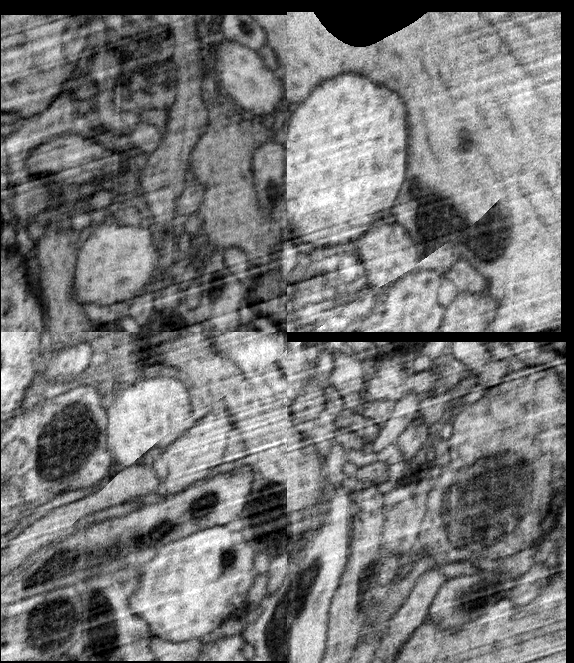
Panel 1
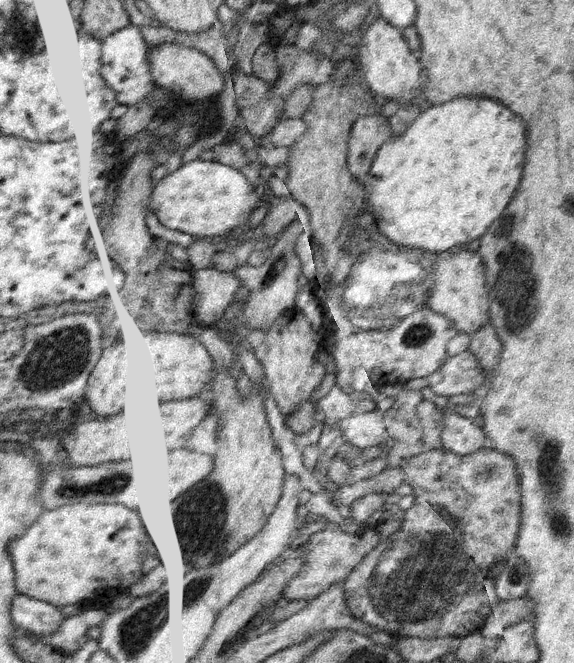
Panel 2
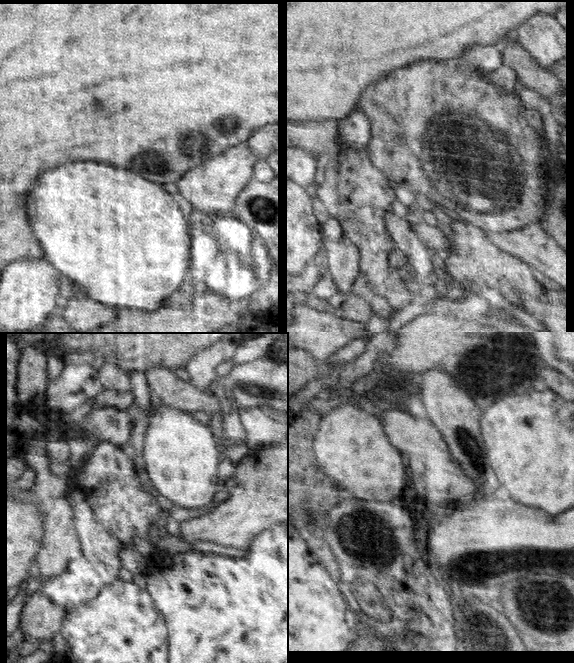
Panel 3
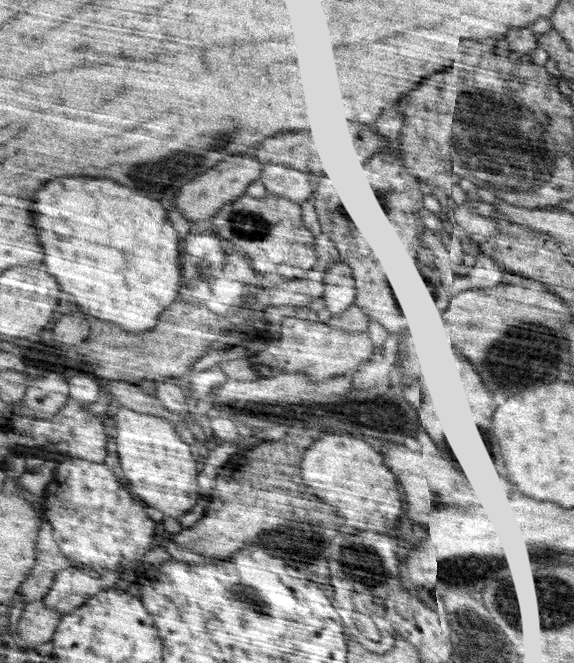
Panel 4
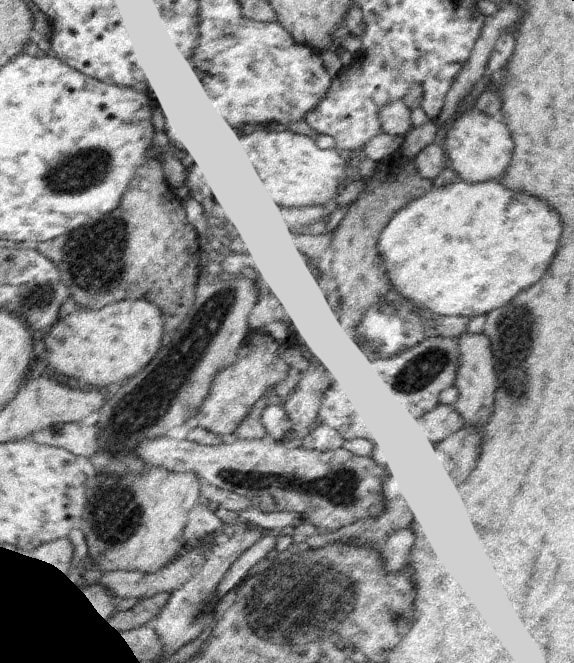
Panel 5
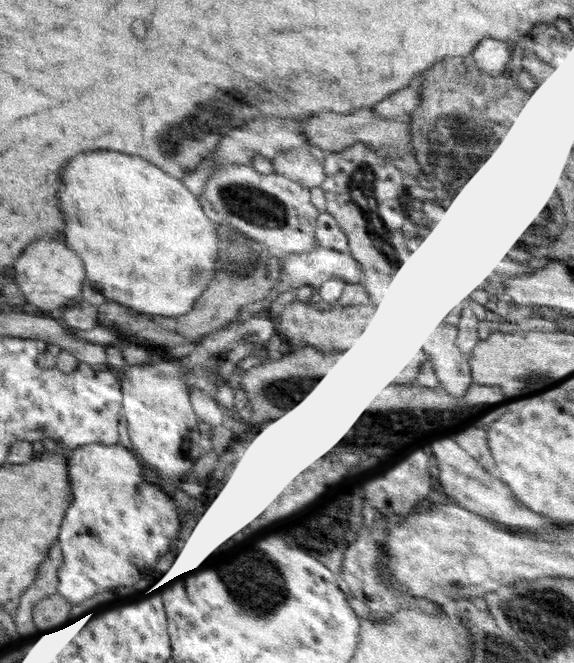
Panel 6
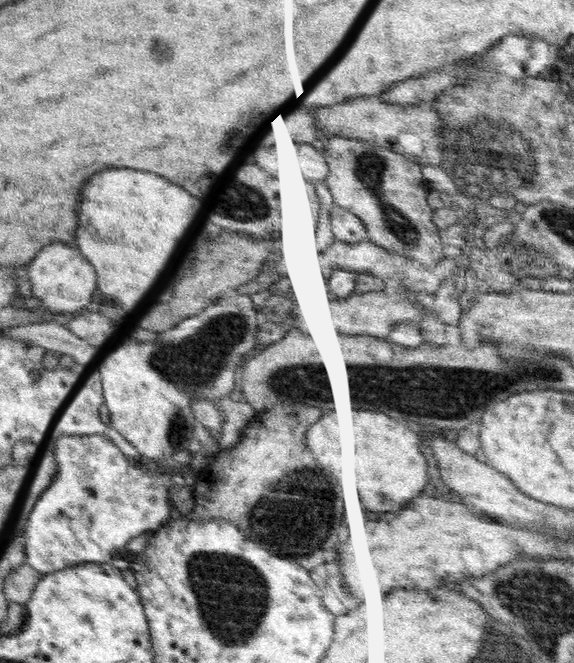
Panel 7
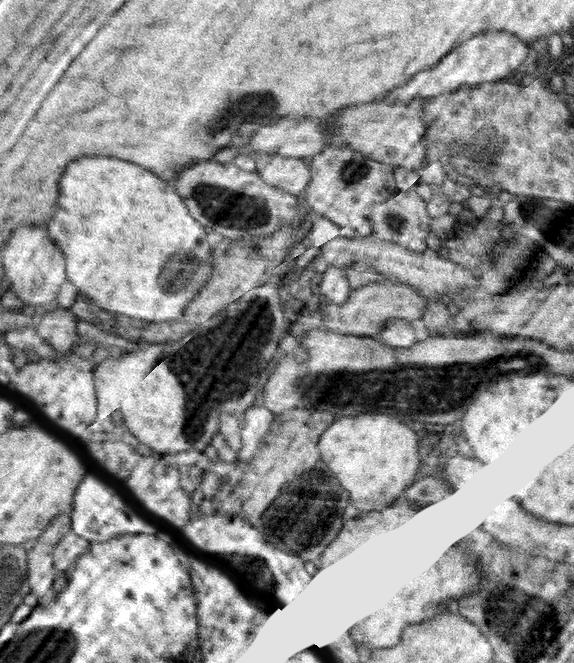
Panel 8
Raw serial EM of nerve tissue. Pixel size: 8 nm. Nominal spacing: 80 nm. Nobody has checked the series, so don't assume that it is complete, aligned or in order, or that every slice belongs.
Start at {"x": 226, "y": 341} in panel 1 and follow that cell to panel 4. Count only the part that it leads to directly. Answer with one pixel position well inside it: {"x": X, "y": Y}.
{"x": 313, "y": 349}

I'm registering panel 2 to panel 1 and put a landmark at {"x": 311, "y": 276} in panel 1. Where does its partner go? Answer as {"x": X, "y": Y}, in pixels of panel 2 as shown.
{"x": 377, "y": 262}

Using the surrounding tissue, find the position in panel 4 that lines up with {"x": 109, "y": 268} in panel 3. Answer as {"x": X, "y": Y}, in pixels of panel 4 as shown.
{"x": 100, "y": 282}

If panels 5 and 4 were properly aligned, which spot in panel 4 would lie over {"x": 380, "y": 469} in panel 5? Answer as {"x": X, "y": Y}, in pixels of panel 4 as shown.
{"x": 317, "y": 186}

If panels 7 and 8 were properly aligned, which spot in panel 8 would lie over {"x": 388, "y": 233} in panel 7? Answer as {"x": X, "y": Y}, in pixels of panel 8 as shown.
{"x": 380, "y": 227}

